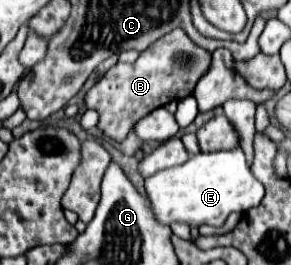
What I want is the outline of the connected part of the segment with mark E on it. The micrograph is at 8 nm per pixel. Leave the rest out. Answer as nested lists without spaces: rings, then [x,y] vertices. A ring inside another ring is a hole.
[[[240,147],[214,153],[198,153],[184,165],[162,169],[146,177],[146,193],[158,221],[170,225],[174,221],[188,223],[190,227],[214,225],[220,227],[230,213],[244,213],[258,207],[264,197],[264,185],[252,175],[248,159]]]

